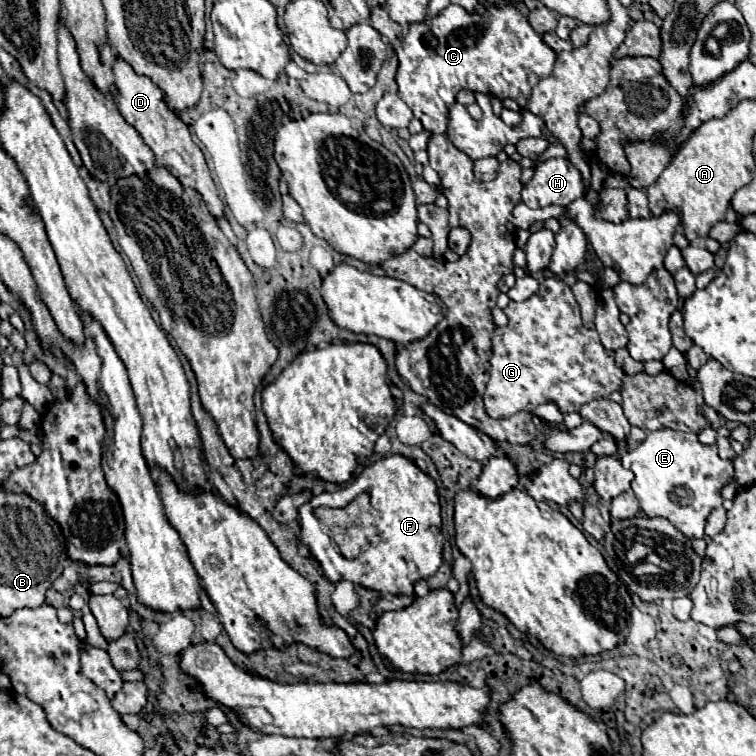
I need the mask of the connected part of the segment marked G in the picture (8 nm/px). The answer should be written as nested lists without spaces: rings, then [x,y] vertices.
[[[549,277],[545,279],[541,284],[538,292],[532,294],[528,300],[524,302],[512,302],[504,308],[504,314],[508,316],[508,324],[504,328],[496,328],[494,330],[494,336],[492,336],[492,358],[488,362],[488,372],[490,372],[490,382],[486,386],[486,392],[484,392],[484,410],[490,418],[510,418],[514,416],[516,412],[532,412],[536,406],[540,404],[546,404],[546,402],[554,402],[562,414],[568,414],[568,412],[578,412],[584,404],[592,402],[592,400],[600,400],[600,398],[608,398],[614,390],[620,390],[622,388],[622,378],[624,378],[624,372],[616,366],[612,354],[602,346],[596,330],[588,330],[582,320],[580,320],[580,308],[576,306],[576,298],[572,294],[571,288],[564,283],[564,281],[558,277]]]

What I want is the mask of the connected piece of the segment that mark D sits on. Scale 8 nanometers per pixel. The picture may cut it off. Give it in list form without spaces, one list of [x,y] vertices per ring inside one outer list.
[[[122,58],[116,60],[112,70],[114,70],[114,84],[116,84],[114,100],[118,104],[118,110],[124,116],[124,120],[130,126],[134,126],[140,132],[142,140],[150,146],[150,150],[156,156],[156,164],[164,166],[172,176],[176,176],[184,188],[192,188],[194,192],[198,192],[202,196],[202,200],[206,202],[210,214],[216,220],[224,218],[224,204],[222,204],[216,184],[210,176],[204,154],[198,148],[198,144],[192,140],[188,126],[178,118],[178,114],[170,112],[160,88],[148,76],[136,74],[132,70],[132,66],[128,66]]]

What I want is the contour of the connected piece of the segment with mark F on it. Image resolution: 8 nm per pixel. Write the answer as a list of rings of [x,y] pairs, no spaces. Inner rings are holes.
[[[390,454],[362,470],[360,476],[354,478],[352,484],[344,486],[338,492],[322,492],[312,496],[310,502],[300,506],[300,542],[302,546],[320,562],[324,576],[330,582],[350,580],[364,588],[372,588],[378,592],[390,594],[414,594],[414,582],[432,576],[442,564],[442,544],[444,536],[440,530],[440,500],[436,492],[434,480],[424,474],[410,458],[400,454]],[[358,494],[370,494],[370,504],[380,512],[380,520],[376,522],[376,534],[368,538],[362,554],[358,558],[344,558],[322,528],[318,518],[314,516],[314,508],[344,508]]]

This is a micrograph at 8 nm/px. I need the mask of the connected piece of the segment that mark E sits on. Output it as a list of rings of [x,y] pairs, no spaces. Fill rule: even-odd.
[[[670,428],[664,430],[656,430],[656,432],[648,432],[646,440],[642,440],[634,450],[628,450],[622,454],[620,458],[622,466],[634,472],[634,480],[632,480],[632,490],[642,506],[642,510],[650,516],[662,516],[668,518],[684,536],[688,538],[704,538],[704,526],[706,526],[706,518],[710,516],[710,512],[714,508],[718,508],[722,504],[722,496],[720,496],[720,488],[730,482],[730,478],[734,476],[734,466],[732,460],[722,460],[718,456],[718,448],[716,446],[706,446],[698,440],[698,436],[694,432],[676,432]]]

